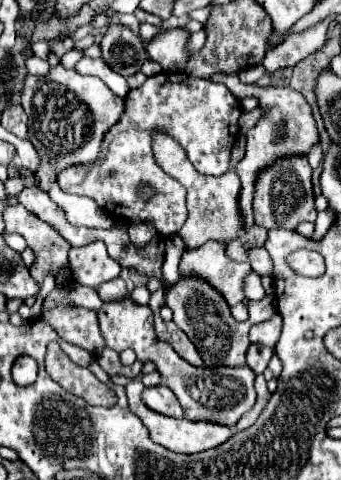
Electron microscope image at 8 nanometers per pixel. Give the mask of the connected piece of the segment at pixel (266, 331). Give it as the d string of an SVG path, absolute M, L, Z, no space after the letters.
M275 314L267 322L255 324L255 328L251 328L251 332L249 332L251 344L261 344L273 348L281 336L281 324L283 322L281 322L279 314Z

